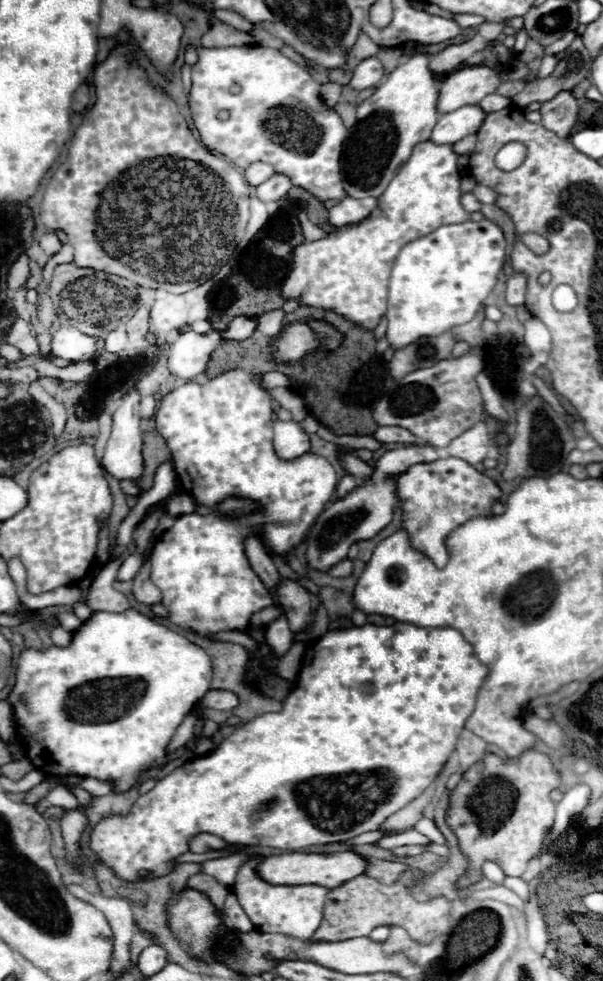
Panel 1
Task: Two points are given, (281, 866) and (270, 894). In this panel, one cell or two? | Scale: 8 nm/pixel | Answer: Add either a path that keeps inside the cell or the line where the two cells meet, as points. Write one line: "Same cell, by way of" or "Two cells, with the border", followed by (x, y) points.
Two cells, with the border (266, 857), (257, 868), (263, 880), (271, 884), (289, 886), (316, 884), (324, 886), (329, 890)

